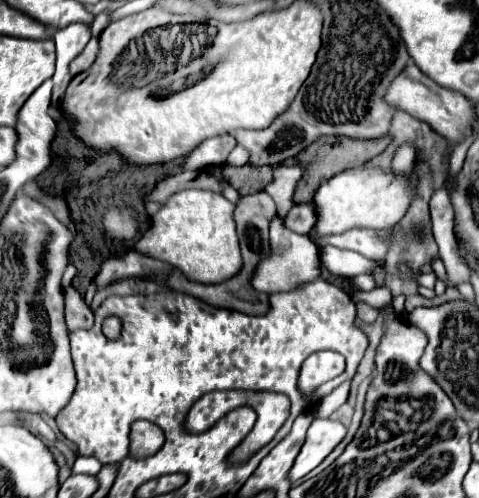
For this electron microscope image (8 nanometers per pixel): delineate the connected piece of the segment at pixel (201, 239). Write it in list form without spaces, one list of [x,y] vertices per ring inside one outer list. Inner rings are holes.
[[[186,189],[172,195],[166,205],[152,217],[150,229],[134,245],[140,253],[166,261],[192,281],[220,283],[240,271],[240,243],[236,235],[236,221],[232,219],[234,203],[214,191]]]

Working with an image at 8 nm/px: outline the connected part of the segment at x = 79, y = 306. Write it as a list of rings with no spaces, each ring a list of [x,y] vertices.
[[[74,287],[66,289],[66,321],[68,321],[68,331],[90,329],[94,325],[94,313],[90,305]]]

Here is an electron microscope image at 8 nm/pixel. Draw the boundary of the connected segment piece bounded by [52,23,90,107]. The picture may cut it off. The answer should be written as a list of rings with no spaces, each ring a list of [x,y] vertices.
[[[72,23],[64,29],[58,29],[54,33],[56,41],[56,73],[52,77],[54,91],[52,91],[52,103],[54,107],[60,107],[60,101],[64,97],[64,89],[68,87],[68,81],[72,81],[70,75],[70,61],[82,53],[86,43],[90,41],[90,25]]]

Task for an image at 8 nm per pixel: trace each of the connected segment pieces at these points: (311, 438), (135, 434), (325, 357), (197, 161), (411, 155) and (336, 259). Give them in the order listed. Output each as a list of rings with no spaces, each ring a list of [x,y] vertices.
[[[314,419],[308,429],[306,441],[296,457],[296,463],[290,469],[290,481],[298,481],[306,473],[316,469],[332,453],[332,449],[344,439],[344,435],[346,427],[340,421]]]
[[[136,421],[130,433],[130,453],[134,457],[148,457],[154,455],[164,443],[164,433],[160,427],[148,421]]]
[[[318,351],[310,355],[300,371],[300,389],[304,393],[312,393],[324,381],[334,379],[344,371],[344,357],[334,351]]]
[[[220,135],[200,143],[184,161],[184,169],[202,169],[206,165],[224,165],[236,139],[232,135]]]
[[[406,143],[400,146],[396,152],[392,161],[392,167],[396,175],[400,177],[408,177],[415,162],[415,150],[411,143]]]
[[[320,247],[320,259],[324,261],[330,273],[336,273],[336,275],[342,273],[348,277],[356,277],[360,273],[372,273],[374,267],[378,265],[376,261],[370,261],[352,251],[342,251],[338,247]]]

